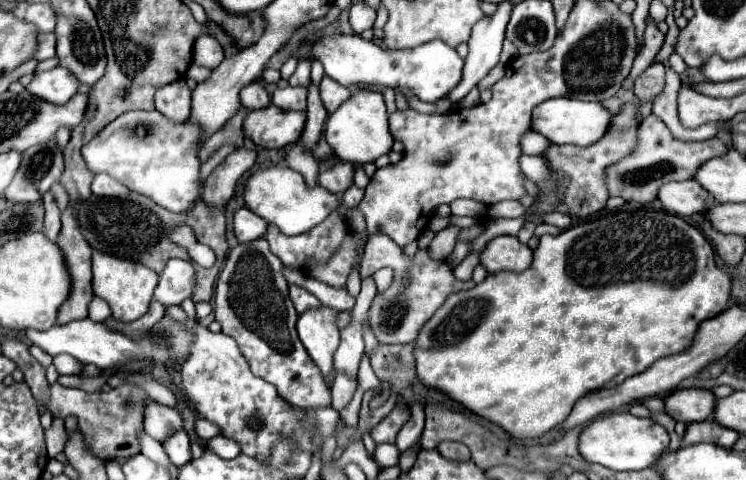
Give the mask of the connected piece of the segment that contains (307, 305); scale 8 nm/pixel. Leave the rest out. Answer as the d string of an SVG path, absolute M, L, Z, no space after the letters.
M290 285L290 299L292 299L298 315L302 315L306 309L316 309L322 305L312 293L308 293L306 289L302 289L298 285Z

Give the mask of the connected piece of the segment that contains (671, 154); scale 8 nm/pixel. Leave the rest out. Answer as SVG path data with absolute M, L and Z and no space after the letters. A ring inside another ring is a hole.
M648 115L638 129L638 147L626 159L614 163L606 169L606 183L610 195L620 195L626 201L650 203L656 199L658 189L668 181L692 179L694 171L712 157L722 157L728 145L718 137L706 141L680 141L674 139L670 129L656 115ZM658 137L658 139L656 139Z

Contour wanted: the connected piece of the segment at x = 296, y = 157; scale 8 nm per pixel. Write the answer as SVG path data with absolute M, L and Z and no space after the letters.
M294 145L286 155L286 165L294 167L298 173L302 173L308 187L318 187L318 161L310 153L302 153L298 145Z

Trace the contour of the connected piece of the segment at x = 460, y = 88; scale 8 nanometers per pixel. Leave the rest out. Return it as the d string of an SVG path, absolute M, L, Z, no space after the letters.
M504 1L498 5L498 11L492 17L484 17L474 25L472 37L468 41L470 53L466 57L466 65L462 71L460 83L444 97L450 103L462 101L480 79L488 75L488 71L498 63L500 51L502 51L502 39L506 31L506 23L510 19L512 5L510 1Z

